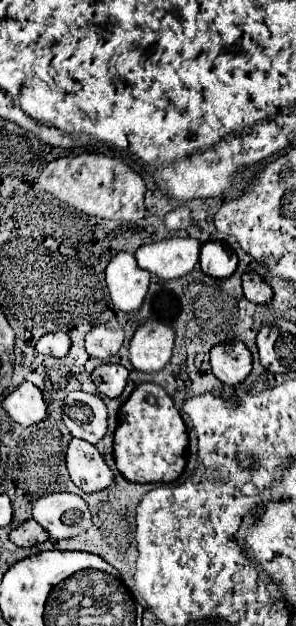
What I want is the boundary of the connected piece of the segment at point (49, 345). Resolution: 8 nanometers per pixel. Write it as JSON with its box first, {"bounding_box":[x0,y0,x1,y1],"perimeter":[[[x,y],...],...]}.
{"bounding_box":[36,332,70,358],"perimeter":[[[52,332],[52,334],[46,334],[38,340],[36,344],[36,350],[44,356],[56,356],[56,358],[62,358],[68,354],[70,350],[70,336],[64,334],[64,332]]]}

